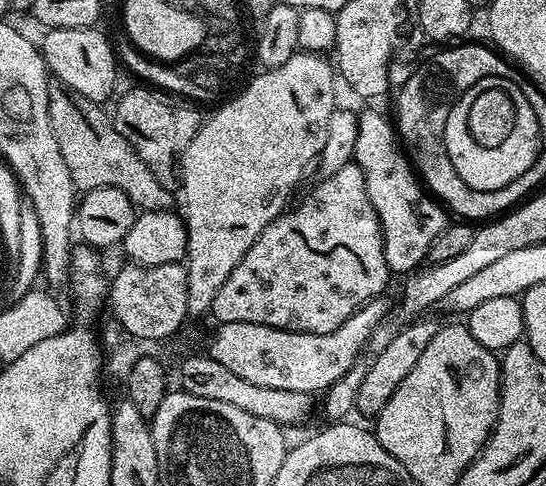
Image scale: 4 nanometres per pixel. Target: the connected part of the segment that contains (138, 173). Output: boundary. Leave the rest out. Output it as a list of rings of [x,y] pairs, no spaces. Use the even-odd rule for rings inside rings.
[[[50,79],[48,85],[48,121],[52,121],[52,133],[56,133],[56,145],[60,145],[60,157],[72,173],[72,181],[79,192],[111,187],[128,193],[135,208],[142,211],[165,211],[171,206],[171,188],[160,185],[148,169],[136,149],[114,127],[114,120],[102,112],[99,104],[76,93],[64,81]]]

